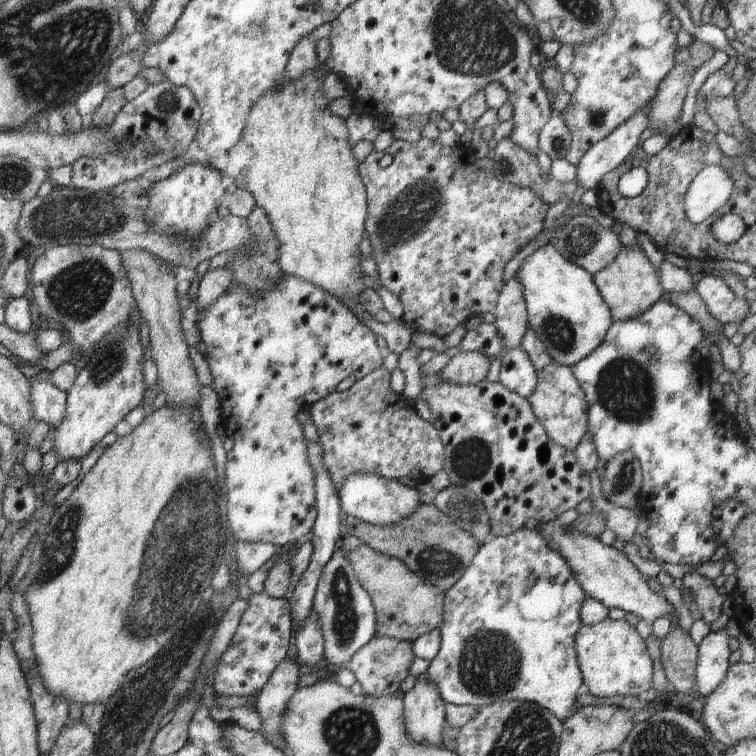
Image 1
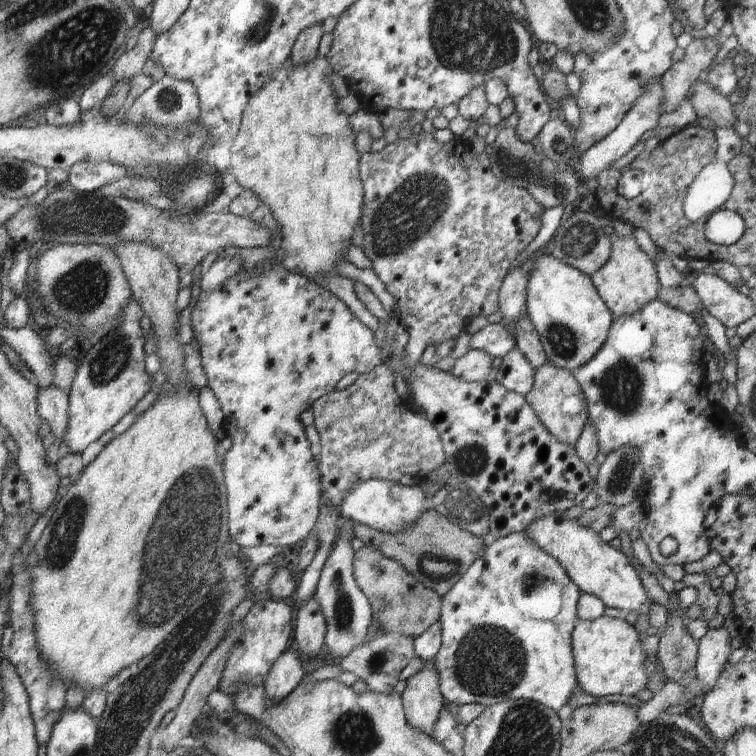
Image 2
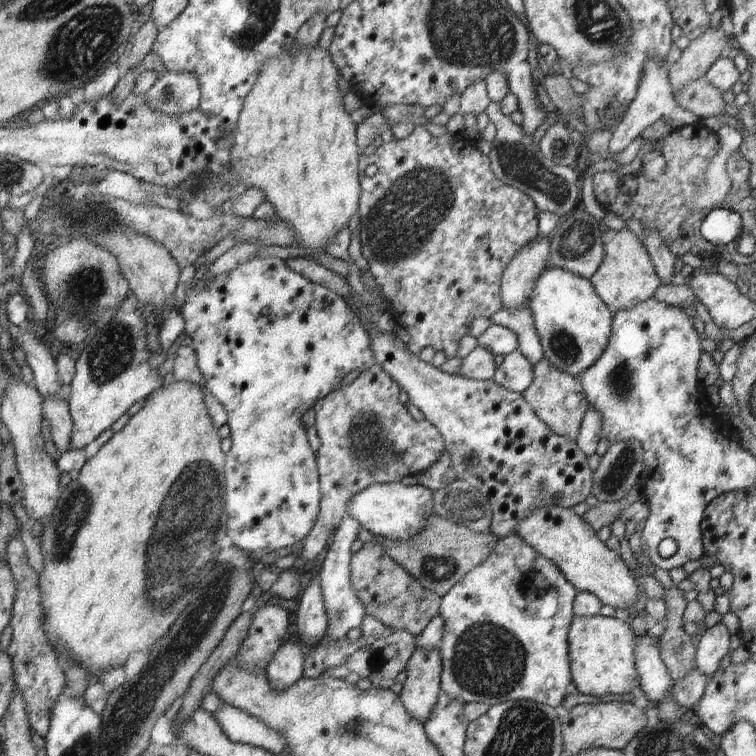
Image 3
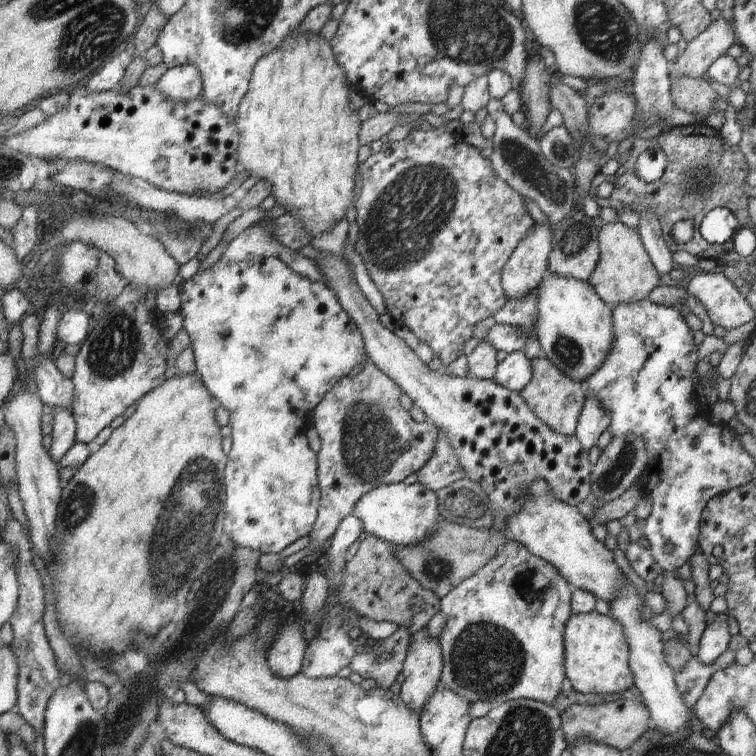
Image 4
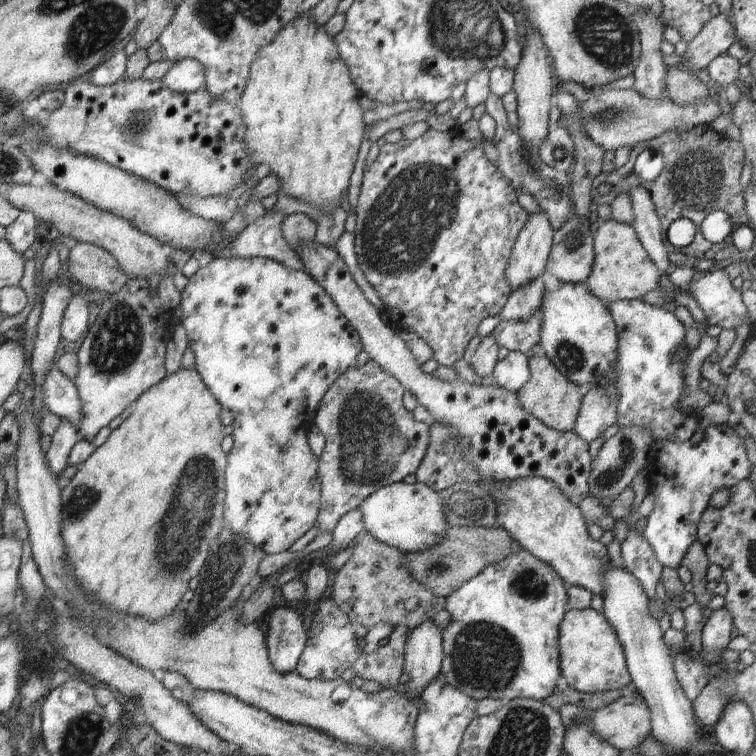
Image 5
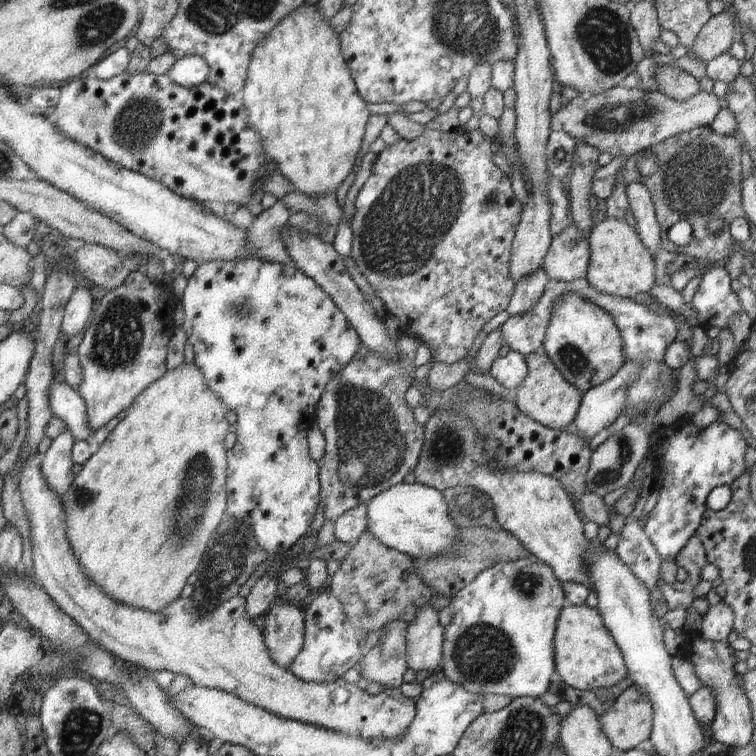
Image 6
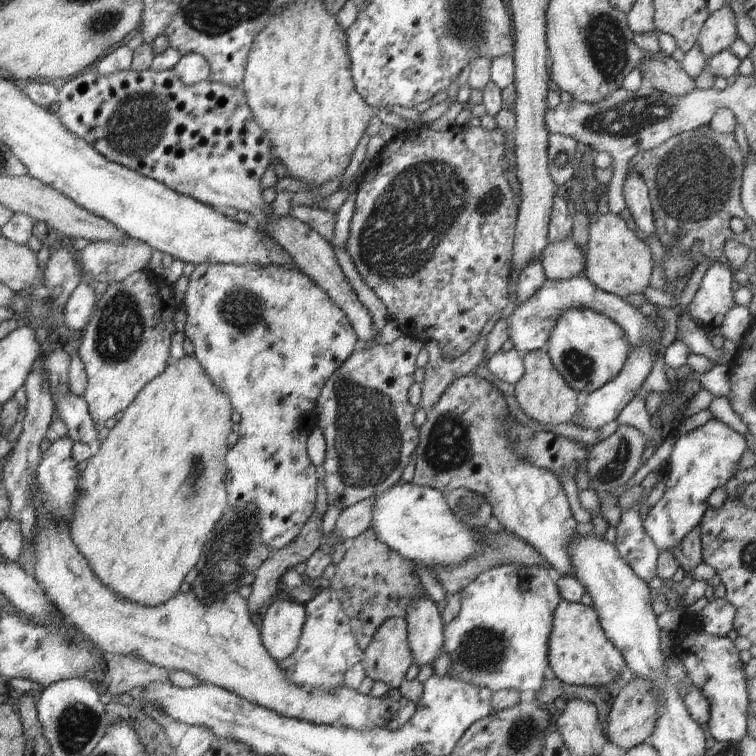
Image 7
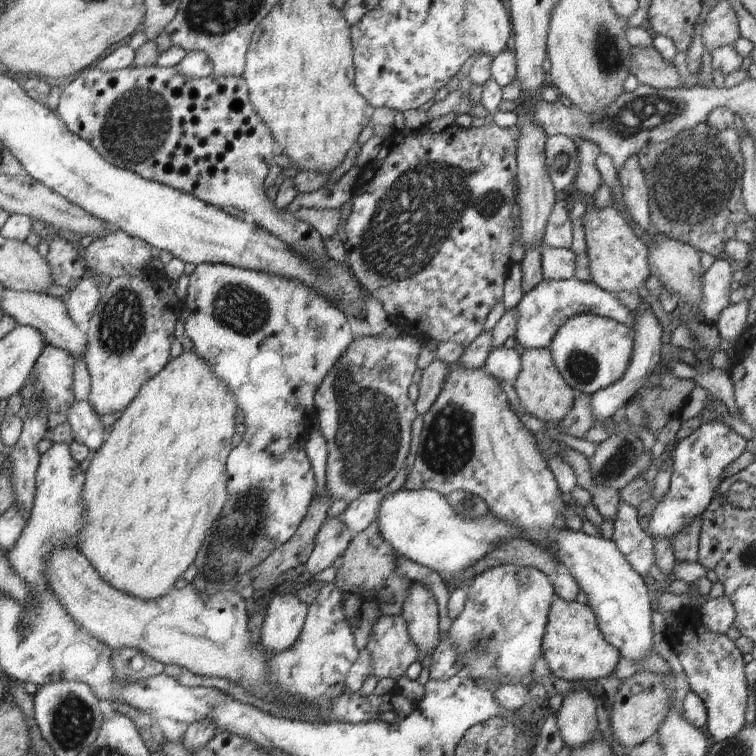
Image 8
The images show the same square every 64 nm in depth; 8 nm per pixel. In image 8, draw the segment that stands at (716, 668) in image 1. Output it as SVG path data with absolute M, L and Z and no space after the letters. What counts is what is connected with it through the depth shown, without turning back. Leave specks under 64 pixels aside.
M726 595L715 599L710 598L699 607L699 611L701 622L708 630L715 633L726 634L736 616L734 605Z

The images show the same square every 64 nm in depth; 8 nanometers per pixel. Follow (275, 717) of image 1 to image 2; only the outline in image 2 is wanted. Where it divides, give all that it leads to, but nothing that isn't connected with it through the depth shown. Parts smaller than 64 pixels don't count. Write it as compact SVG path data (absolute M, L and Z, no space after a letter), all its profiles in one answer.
M286 649L281 652L263 680L267 699L275 703L287 697L302 682L304 674L302 659L297 651Z

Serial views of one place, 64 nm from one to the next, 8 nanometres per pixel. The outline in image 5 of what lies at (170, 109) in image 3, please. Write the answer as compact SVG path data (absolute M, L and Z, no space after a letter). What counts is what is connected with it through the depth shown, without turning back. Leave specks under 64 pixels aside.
M182 59L171 65L162 79L168 88L181 93L193 93L205 86L205 68L194 59Z

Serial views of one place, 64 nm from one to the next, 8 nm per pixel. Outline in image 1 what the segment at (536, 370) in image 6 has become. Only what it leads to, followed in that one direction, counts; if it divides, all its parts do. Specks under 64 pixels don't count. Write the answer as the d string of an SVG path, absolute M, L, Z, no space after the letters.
M556 362L541 368L537 377L535 391L527 398L532 405L535 417L541 422L547 435L556 444L573 452L587 431L587 410L589 404L584 396L585 392L576 380L572 369L559 365Z

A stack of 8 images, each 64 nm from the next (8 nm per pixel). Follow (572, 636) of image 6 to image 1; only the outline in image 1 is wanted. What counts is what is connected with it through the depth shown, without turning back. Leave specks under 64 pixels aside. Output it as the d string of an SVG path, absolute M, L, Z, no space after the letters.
M606 617L595 625L582 625L575 634L575 649L583 683L598 698L638 696L652 687L652 660L634 625Z

